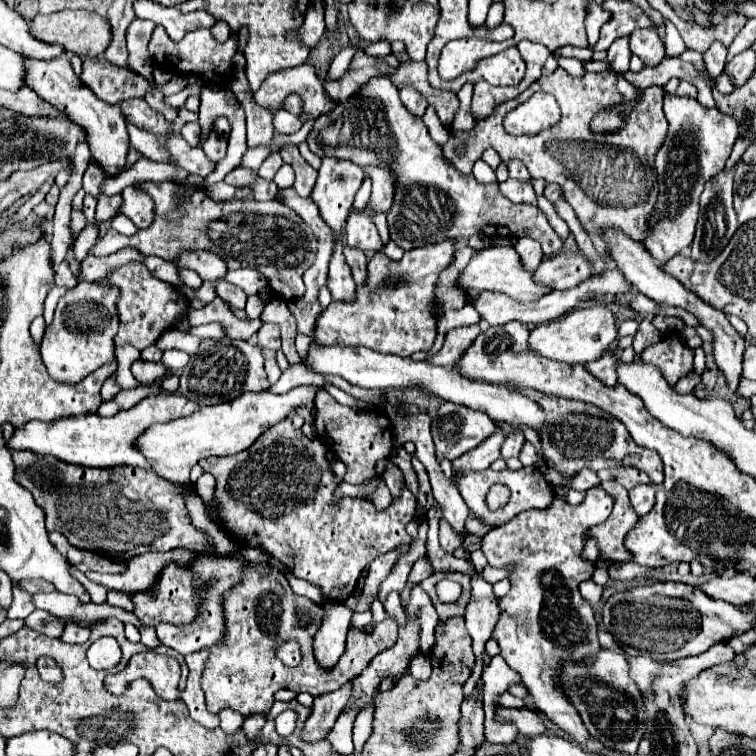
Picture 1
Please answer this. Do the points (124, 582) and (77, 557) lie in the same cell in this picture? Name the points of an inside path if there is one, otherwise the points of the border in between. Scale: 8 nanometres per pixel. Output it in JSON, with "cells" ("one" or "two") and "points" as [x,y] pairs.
{"cells":"two","points":[[86,574],[90,571],[107,574],[123,573],[126,570],[127,562]]}

